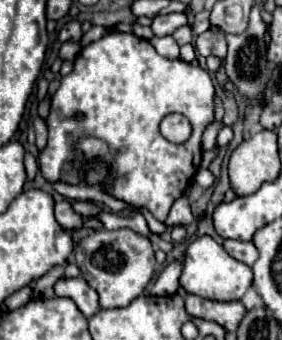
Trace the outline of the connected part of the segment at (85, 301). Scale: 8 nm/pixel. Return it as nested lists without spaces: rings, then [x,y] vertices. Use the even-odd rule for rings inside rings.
[[[78,276],[78,278],[58,278],[56,284],[54,284],[54,292],[56,292],[56,296],[72,298],[86,318],[90,318],[100,308],[96,290],[90,288],[88,282],[82,276]]]

